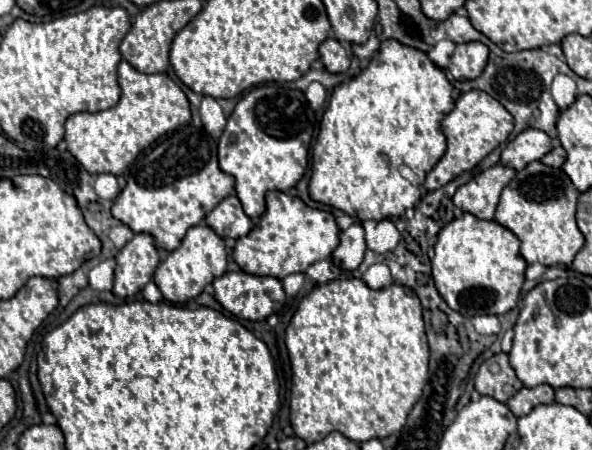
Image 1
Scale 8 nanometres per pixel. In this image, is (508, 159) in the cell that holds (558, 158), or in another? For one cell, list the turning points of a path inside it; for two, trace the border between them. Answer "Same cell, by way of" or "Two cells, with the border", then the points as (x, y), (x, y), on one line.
Two cells, with the border (540, 160), (542, 159), (542, 157), (544, 157), (544, 155), (546, 155), (546, 153), (549, 153), (553, 148)

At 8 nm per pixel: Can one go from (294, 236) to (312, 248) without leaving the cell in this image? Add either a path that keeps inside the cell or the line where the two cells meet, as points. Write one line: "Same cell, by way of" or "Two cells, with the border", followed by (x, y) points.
Same cell, by way of (314, 246)

